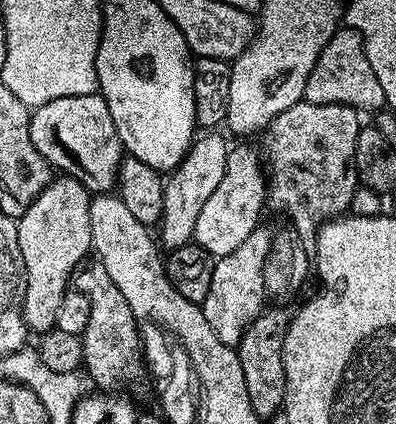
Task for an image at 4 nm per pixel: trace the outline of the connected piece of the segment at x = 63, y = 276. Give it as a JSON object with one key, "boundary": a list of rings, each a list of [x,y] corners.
{"boundary":[[[60,174],[34,198],[26,214],[18,218],[18,246],[24,259],[24,320],[33,333],[51,332],[56,327],[58,310],[62,310],[64,296],[70,291],[70,281],[85,263],[84,255],[93,251],[91,201],[92,196],[82,182]]]}

